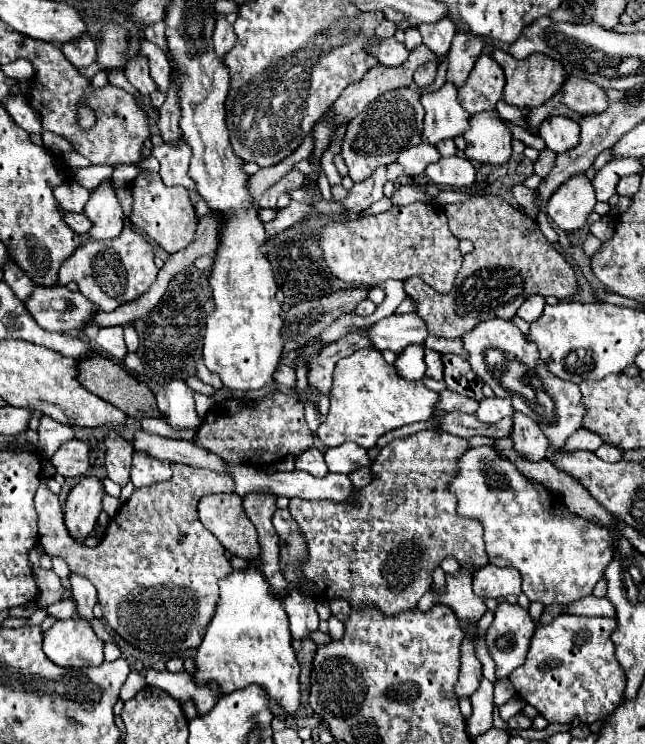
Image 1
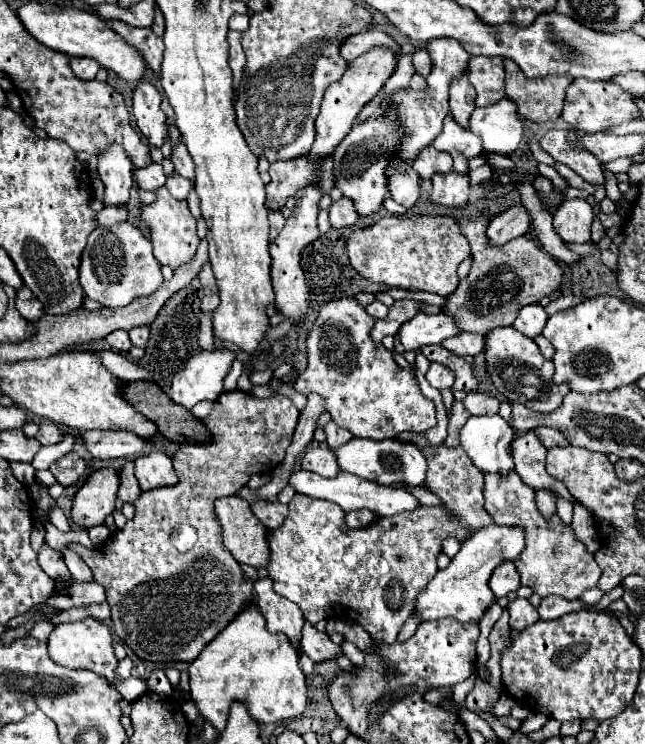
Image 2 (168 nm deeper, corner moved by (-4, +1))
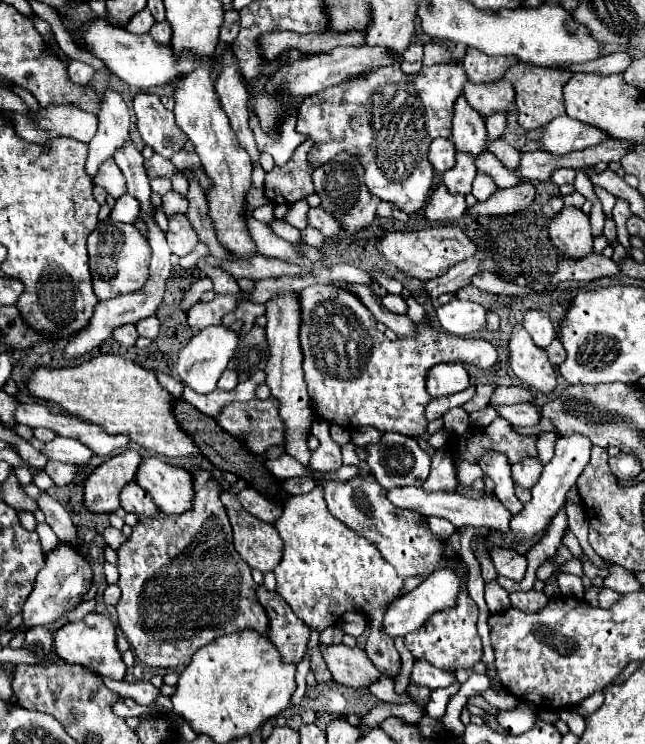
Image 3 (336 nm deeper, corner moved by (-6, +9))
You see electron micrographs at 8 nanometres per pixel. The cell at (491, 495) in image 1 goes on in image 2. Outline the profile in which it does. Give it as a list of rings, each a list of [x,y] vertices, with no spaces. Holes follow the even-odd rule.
[[[511,472],[509,476],[485,474],[485,510],[491,514],[495,524],[505,526],[525,526],[527,548],[515,560],[517,572],[521,574],[521,584],[529,586],[541,598],[559,594],[567,600],[579,598],[585,590],[595,588],[601,576],[601,568],[587,548],[575,540],[571,526],[563,526],[559,516],[545,520],[535,506],[535,490],[521,482],[521,478]]]

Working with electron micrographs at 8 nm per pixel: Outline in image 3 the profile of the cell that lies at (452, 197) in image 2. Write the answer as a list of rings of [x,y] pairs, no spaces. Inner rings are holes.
[[[441,182],[431,194],[431,200],[425,208],[425,216],[433,222],[453,222],[461,218],[465,210],[467,210],[465,196],[449,192],[447,186]]]

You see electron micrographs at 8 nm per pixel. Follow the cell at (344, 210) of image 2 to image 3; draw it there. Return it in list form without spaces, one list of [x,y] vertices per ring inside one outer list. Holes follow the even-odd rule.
[[[323,206],[309,210],[309,226],[321,230],[323,236],[335,236],[341,232],[339,220],[329,210],[325,210]]]

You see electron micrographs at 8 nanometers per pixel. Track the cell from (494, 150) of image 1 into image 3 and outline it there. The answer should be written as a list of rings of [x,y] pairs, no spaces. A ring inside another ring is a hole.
[[[499,80],[493,86],[475,86],[467,84],[463,94],[473,110],[477,110],[483,118],[489,118],[493,112],[509,112],[511,104],[515,104],[515,90],[511,82]]]

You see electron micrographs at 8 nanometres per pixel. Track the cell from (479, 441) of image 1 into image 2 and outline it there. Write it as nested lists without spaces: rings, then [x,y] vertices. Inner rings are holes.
[[[557,493],[556,496],[557,514],[565,524],[570,525],[573,518],[573,504],[559,496]]]

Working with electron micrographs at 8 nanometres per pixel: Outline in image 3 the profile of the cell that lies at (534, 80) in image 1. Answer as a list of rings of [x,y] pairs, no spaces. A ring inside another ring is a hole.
[[[523,62],[513,64],[505,72],[505,80],[509,80],[515,88],[515,96],[517,96],[515,104],[517,104],[517,112],[519,112],[519,124],[527,130],[533,130],[533,128],[541,128],[541,126],[549,124],[557,116],[563,116],[565,106],[563,106],[561,90],[571,76],[573,74],[567,68],[539,68],[539,66],[527,66]]]

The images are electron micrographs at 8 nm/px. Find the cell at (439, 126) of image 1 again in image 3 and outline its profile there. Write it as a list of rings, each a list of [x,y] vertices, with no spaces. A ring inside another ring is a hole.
[[[457,150],[455,160],[457,160],[457,164],[443,174],[443,184],[449,186],[451,192],[469,194],[471,192],[471,182],[477,174],[477,168],[473,164],[475,158],[471,154],[465,154],[465,152]]]

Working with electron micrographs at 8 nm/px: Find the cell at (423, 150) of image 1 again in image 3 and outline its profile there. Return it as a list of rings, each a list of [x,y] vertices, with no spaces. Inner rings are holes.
[[[435,138],[429,146],[429,162],[433,164],[437,174],[447,172],[451,166],[455,166],[455,146],[449,138]]]

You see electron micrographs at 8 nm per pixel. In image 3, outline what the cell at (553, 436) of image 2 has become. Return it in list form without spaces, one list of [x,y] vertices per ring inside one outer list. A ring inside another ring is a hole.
[[[521,402],[513,406],[495,406],[495,410],[499,412],[501,418],[505,418],[515,426],[537,426],[541,422],[541,416],[537,408],[531,406],[531,402]]]

